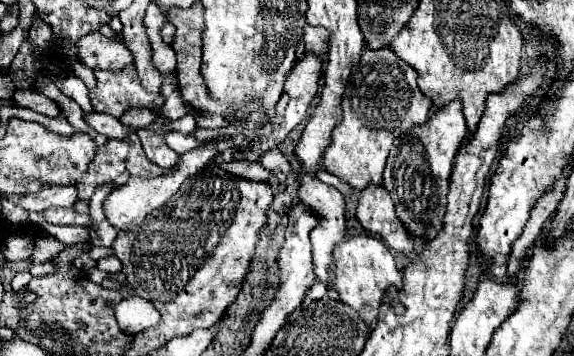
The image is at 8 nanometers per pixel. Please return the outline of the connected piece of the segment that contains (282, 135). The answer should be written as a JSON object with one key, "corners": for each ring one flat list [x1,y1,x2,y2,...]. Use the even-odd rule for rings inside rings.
{"corners":[[306,55,302,61,298,61,294,65,294,69,292,69,290,77,286,77,286,85,284,85,284,91,290,95,284,121,278,125,278,129,272,131,272,135,254,141,254,145,248,151,236,151,234,159,242,159,248,163,260,161,260,157,268,149,274,149,278,143,282,143,286,139,286,135,296,125,306,121,308,107,310,107,310,103,318,91,320,69,322,69,322,63,314,55]]}

